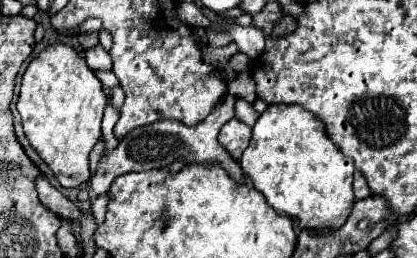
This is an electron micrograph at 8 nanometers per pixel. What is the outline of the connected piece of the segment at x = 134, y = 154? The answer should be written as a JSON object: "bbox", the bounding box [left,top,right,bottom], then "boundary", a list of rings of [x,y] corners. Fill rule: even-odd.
{"bbox":[91,93,247,195],"boundary":[[[227,93],[219,103],[217,107],[213,109],[213,113],[203,119],[201,123],[189,127],[181,121],[175,121],[175,119],[161,119],[161,121],[155,121],[151,125],[141,125],[141,127],[135,127],[129,135],[125,135],[125,139],[119,141],[119,145],[111,151],[107,151],[101,161],[97,163],[97,169],[95,169],[95,175],[91,179],[91,187],[95,191],[95,195],[103,195],[109,185],[113,183],[115,177],[119,175],[125,175],[125,173],[131,173],[131,171],[149,171],[149,169],[163,169],[165,165],[177,161],[177,159],[185,159],[187,163],[215,163],[219,161],[229,173],[233,179],[237,179],[239,183],[247,183],[247,177],[243,175],[241,167],[233,161],[233,157],[217,143],[217,135],[223,127],[225,121],[231,121],[235,117],[235,95]]]}

